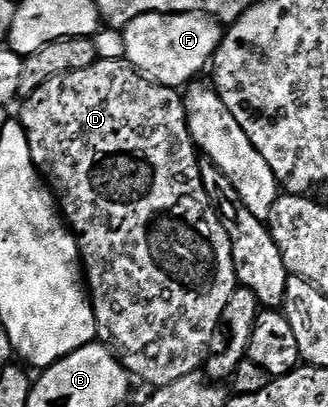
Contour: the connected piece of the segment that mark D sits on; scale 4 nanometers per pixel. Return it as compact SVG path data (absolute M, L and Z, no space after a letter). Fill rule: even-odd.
M98 58L93 65L89 65L89 69L77 69L77 73L61 73L45 81L41 89L26 96L22 103L23 108L17 112L17 118L25 129L25 137L29 137L29 153L33 157L33 165L51 188L67 226L71 228L71 234L79 243L79 257L83 265L85 286L91 297L91 308L100 332L104 336L107 334L106 342L118 352L119 364L126 369L132 380L139 382L140 379L141 382L148 383L148 388L151 389L173 385L173 381L181 381L181 377L196 374L208 358L207 350L210 349L215 334L220 334L222 313L237 284L229 233L225 233L215 206L209 201L201 181L201 155L189 133L183 95L176 88L146 79L126 58Z

